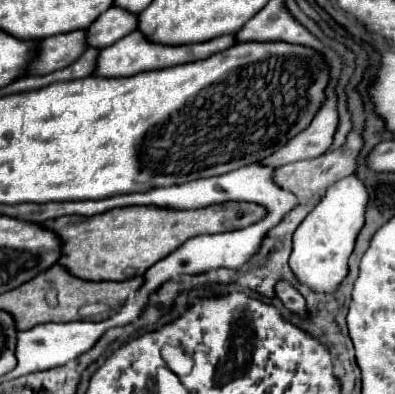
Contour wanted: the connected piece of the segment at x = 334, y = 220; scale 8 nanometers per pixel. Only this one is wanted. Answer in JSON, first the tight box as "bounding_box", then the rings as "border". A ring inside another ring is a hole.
{"bounding_box":[289,174,369,294],"border":[[[357,174],[345,176],[343,180],[329,186],[327,198],[323,198],[313,214],[309,214],[299,230],[293,234],[293,252],[289,258],[289,266],[295,278],[305,284],[315,294],[335,294],[337,286],[349,274],[349,254],[353,254],[353,246],[361,226],[365,224],[365,206],[369,206],[369,192]]]}

